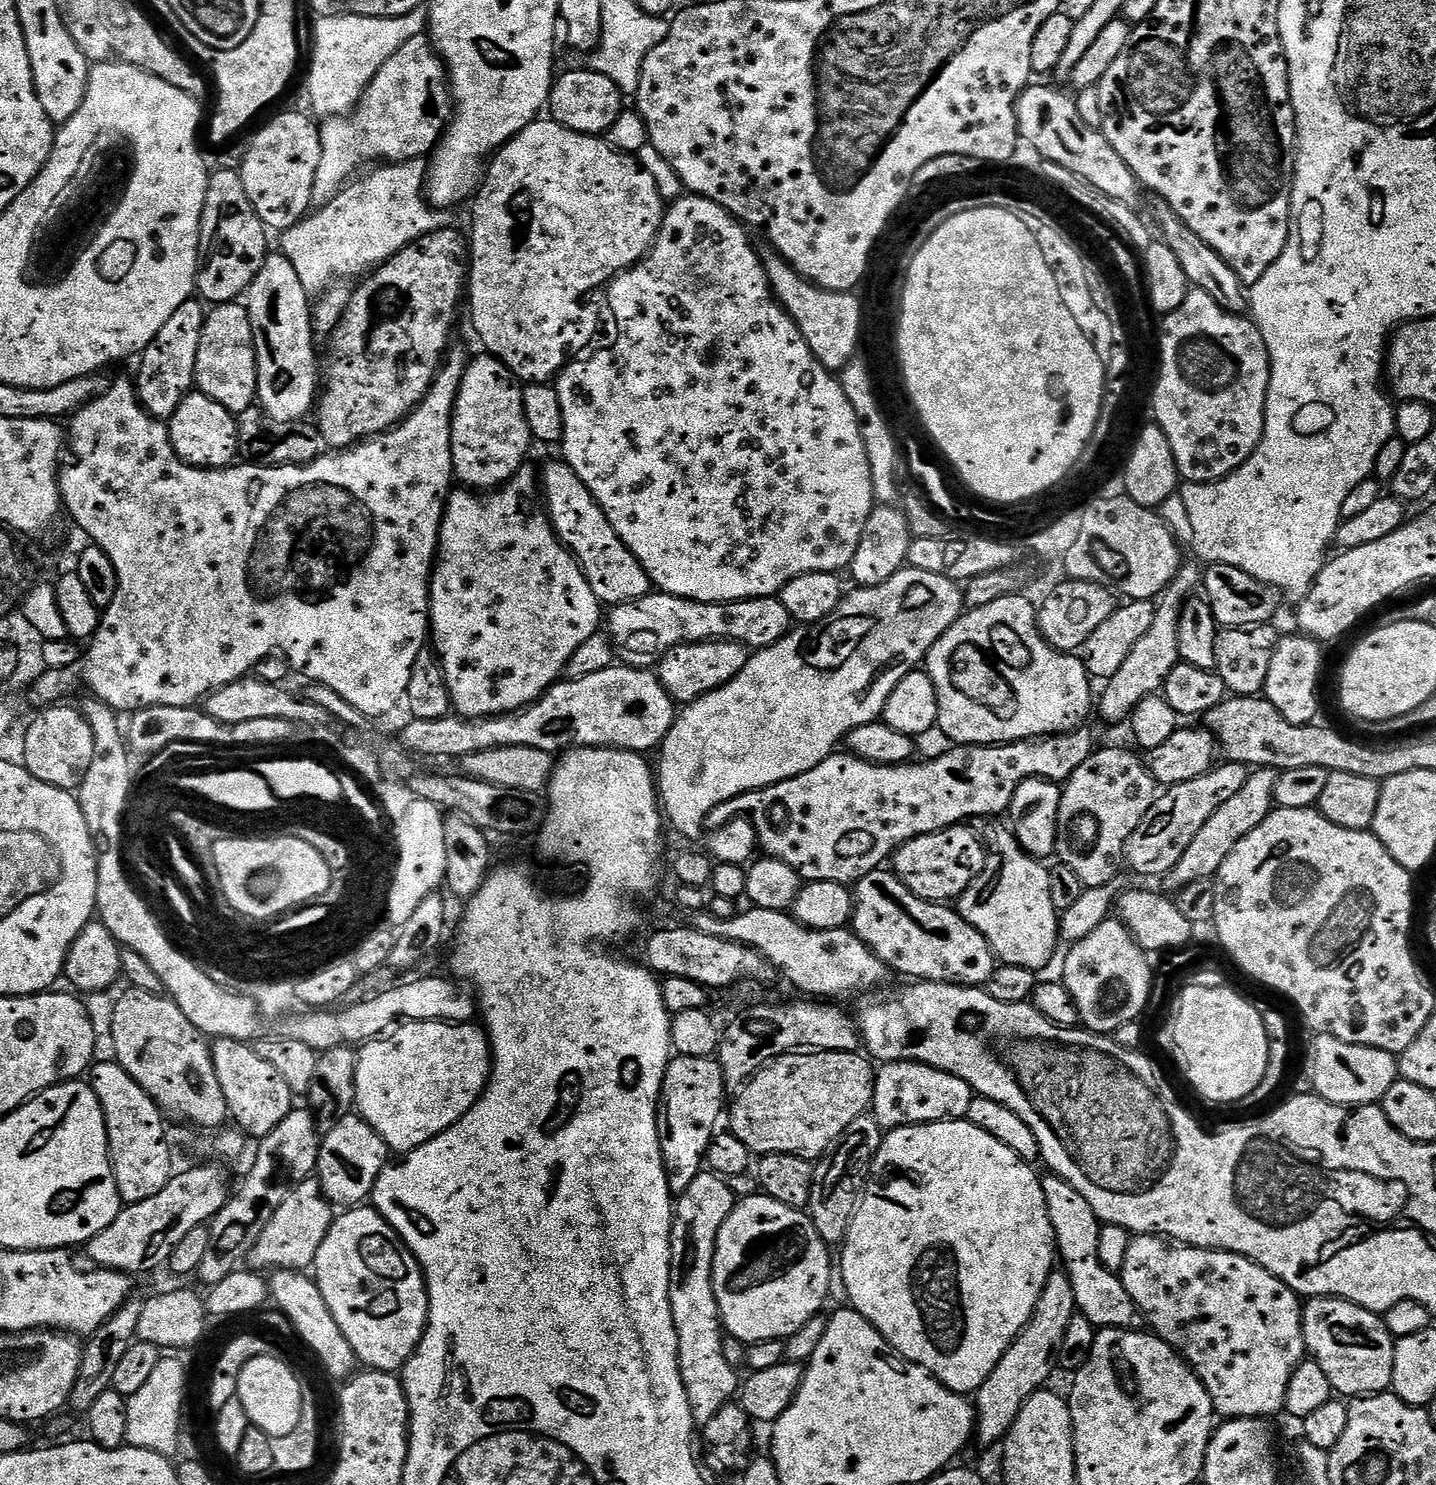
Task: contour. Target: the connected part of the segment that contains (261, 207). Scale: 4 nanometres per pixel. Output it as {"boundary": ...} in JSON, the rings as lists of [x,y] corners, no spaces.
{"boundary":[[[284,112],[274,117],[253,138],[244,161],[238,165],[250,206],[254,206],[265,228],[277,233],[293,228],[299,220],[309,215],[313,207],[312,187],[314,174],[318,174],[318,162],[322,158],[322,142],[317,121],[308,116],[300,112]]]}

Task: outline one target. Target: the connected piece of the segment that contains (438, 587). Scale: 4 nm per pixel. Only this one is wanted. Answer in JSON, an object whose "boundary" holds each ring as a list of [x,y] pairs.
{"boundary":[[[525,466],[518,469],[510,479],[503,484],[502,487],[489,491],[487,494],[481,494],[476,490],[453,490],[448,493],[448,500],[444,503],[444,517],[440,523],[440,544],[436,548],[436,562],[432,566],[432,585],[430,586],[430,614],[428,622],[430,625],[430,640],[434,645],[434,651],[440,657],[440,665],[446,674],[446,682],[450,690],[450,698],[452,699],[452,707],[459,715],[470,719],[477,720],[483,716],[501,716],[504,712],[519,712],[520,709],[528,707],[530,704],[536,703],[553,684],[557,683],[565,675],[570,658],[574,658],[574,650],[578,650],[578,646],[582,646],[582,642],[586,642],[586,638],[590,638],[595,632],[601,631],[602,628],[602,605],[600,599],[594,594],[594,590],[590,590],[590,582],[585,578],[584,571],[580,569],[580,563],[576,561],[576,557],[564,547],[563,542],[556,536],[556,532],[552,529],[552,520],[548,516],[545,505],[542,503],[542,484],[538,479],[538,472]]]}

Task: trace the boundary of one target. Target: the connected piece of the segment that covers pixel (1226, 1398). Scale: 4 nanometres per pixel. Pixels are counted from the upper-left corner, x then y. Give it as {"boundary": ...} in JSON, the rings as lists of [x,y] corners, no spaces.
{"boundary":[[[1140,1234],[1130,1242],[1130,1250],[1126,1250],[1126,1262],[1118,1274],[1120,1281],[1126,1286],[1126,1294],[1136,1303],[1141,1317],[1147,1327],[1161,1340],[1175,1348],[1196,1370],[1196,1377],[1206,1386],[1212,1399],[1215,1415],[1230,1420],[1259,1420],[1273,1418],[1284,1412],[1286,1402],[1286,1386],[1290,1386],[1290,1378],[1294,1370],[1306,1359],[1304,1346],[1304,1313],[1301,1297],[1293,1292],[1274,1274],[1270,1274],[1260,1264],[1255,1264],[1250,1258],[1238,1255],[1237,1252],[1221,1252],[1214,1248],[1193,1248],[1191,1246],[1173,1246],[1167,1239],[1156,1234]]]}

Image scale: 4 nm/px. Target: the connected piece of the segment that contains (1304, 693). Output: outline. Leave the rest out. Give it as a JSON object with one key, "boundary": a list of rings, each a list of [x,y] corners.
{"boundary":[[[1295,634],[1277,643],[1274,658],[1270,662],[1270,674],[1266,674],[1263,695],[1291,724],[1310,724],[1317,718],[1320,700],[1316,697],[1316,687],[1320,684],[1320,663],[1324,656],[1320,653],[1321,645],[1311,636]]]}

